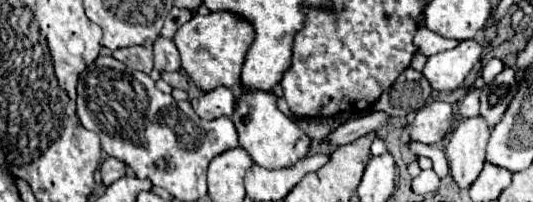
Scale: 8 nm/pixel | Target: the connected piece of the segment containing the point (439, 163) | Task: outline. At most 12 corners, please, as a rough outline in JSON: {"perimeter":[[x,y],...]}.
{"perimeter":[[411,143],[433,161],[433,171],[443,179],[449,173],[445,153],[439,147]]}

